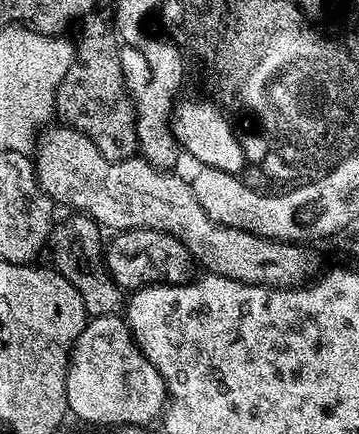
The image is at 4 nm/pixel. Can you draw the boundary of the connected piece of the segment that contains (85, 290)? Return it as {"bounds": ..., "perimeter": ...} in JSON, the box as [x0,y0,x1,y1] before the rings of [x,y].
{"bounds":[49,212,124,318],"perimeter":[[[78,212],[68,213],[68,218],[61,217],[52,225],[49,252],[54,269],[58,270],[73,288],[81,295],[81,304],[85,304],[85,312],[91,318],[100,318],[106,314],[116,313],[124,305],[124,291],[111,279],[105,265],[105,238],[102,238],[98,222]]]}

